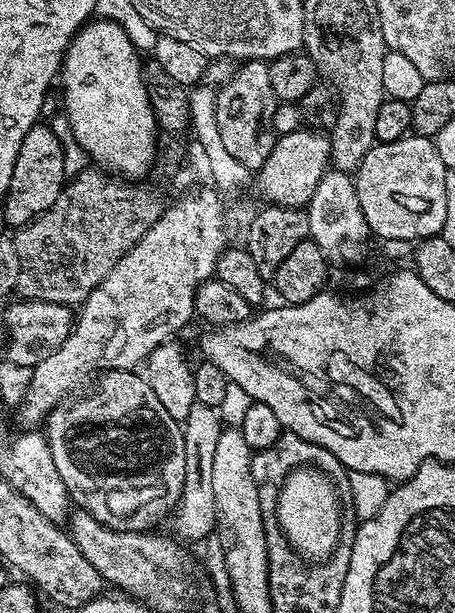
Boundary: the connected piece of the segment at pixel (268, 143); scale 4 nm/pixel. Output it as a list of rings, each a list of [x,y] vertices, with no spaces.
[[[262,60],[241,63],[227,83],[216,92],[216,116],[223,145],[231,157],[238,158],[248,169],[260,169],[266,158],[270,158],[270,150],[274,150],[277,137],[274,110],[277,103],[274,86],[270,86],[268,64]]]

